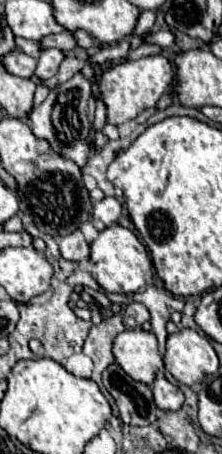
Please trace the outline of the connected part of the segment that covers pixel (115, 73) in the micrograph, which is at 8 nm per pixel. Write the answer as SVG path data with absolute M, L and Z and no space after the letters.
M162 54L146 56L140 60L124 60L116 66L106 68L98 80L100 90L98 98L106 102L108 122L118 126L126 120L134 120L146 108L154 108L156 102L162 98L162 94L170 88L172 80L174 80L174 68Z

